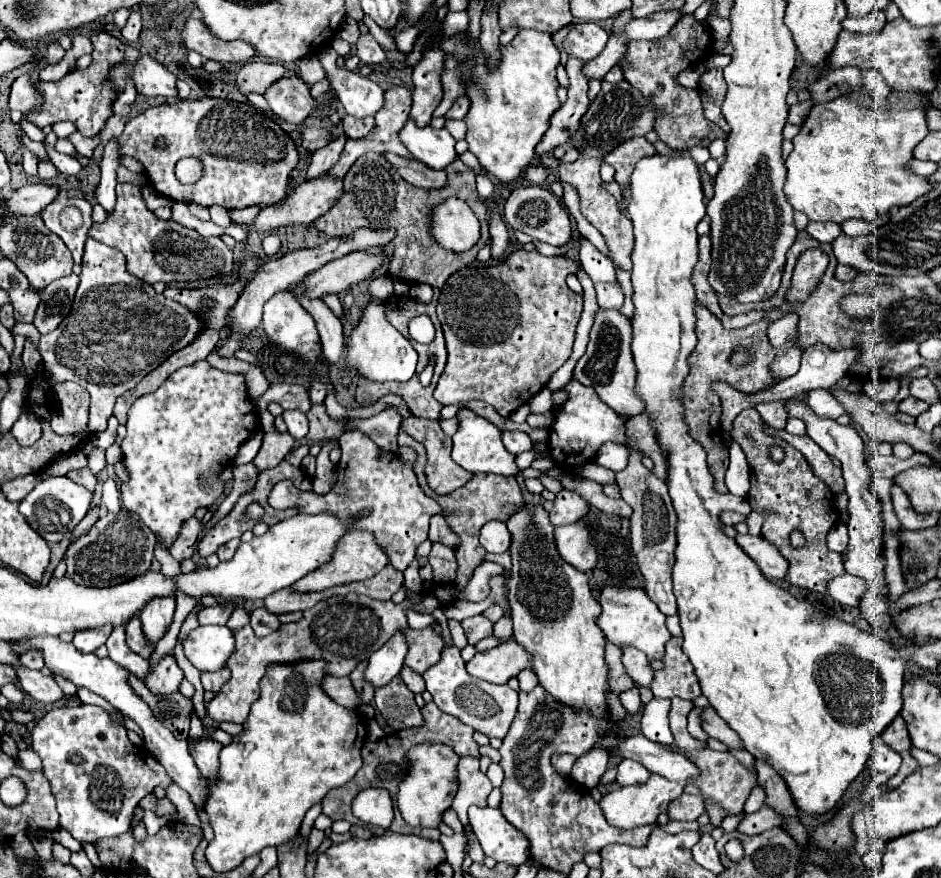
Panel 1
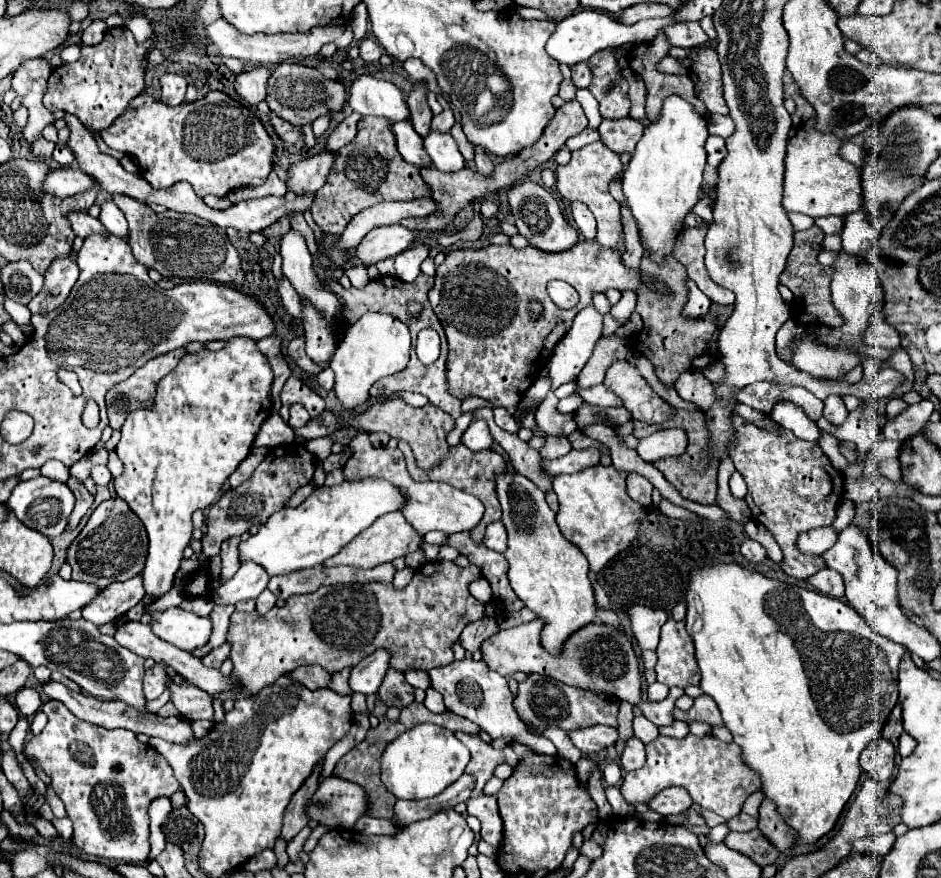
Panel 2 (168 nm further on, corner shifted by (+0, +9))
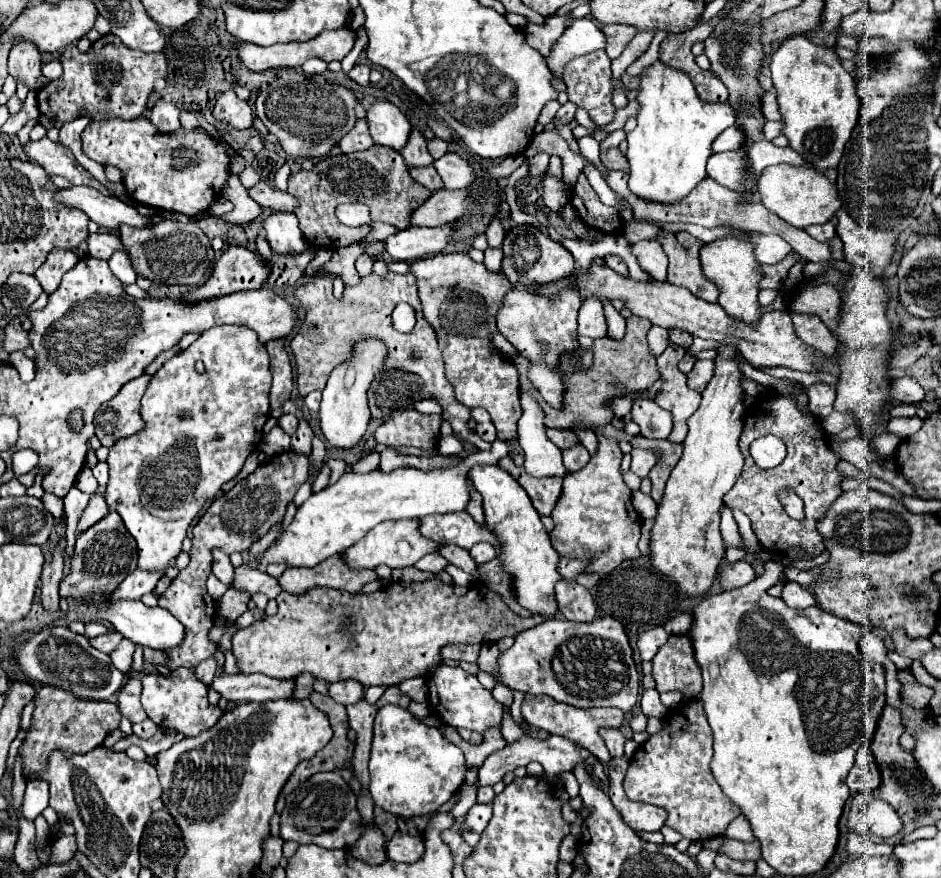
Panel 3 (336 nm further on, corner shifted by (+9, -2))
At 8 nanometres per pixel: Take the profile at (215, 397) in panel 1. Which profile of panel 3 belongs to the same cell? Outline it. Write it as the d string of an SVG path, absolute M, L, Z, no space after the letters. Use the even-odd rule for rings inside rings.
M216 326L202 332L188 350L164 362L164 366L150 378L140 406L144 428L134 436L118 440L116 446L110 448L106 460L110 466L106 500L110 510L116 510L122 516L128 532L134 536L140 568L170 566L170 560L182 550L182 540L186 538L190 522L208 500L214 500L222 484L242 470L244 460L258 448L262 426L270 416L270 384L268 352L256 332L246 326ZM196 360L204 362L204 374L196 374Z

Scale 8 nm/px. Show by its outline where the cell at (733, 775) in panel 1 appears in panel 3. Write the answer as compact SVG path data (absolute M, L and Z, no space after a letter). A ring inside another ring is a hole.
M690 698L670 708L662 718L662 730L640 744L630 758L624 778L624 792L634 802L654 804L668 812L668 826L692 842L724 836L726 826L740 816L740 810L724 796L712 780L708 764L712 760L712 730L700 698Z

